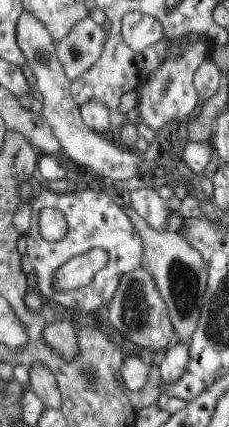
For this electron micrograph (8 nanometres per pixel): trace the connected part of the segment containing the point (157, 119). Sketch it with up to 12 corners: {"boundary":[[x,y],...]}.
{"boundary":[[211,39],[187,40],[140,86],[143,124],[156,131],[189,118],[193,73],[211,60]]}

